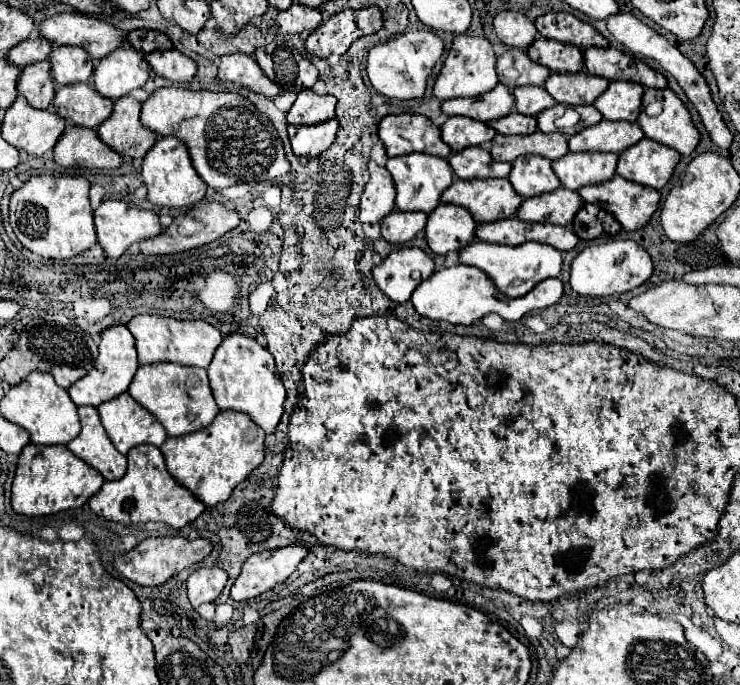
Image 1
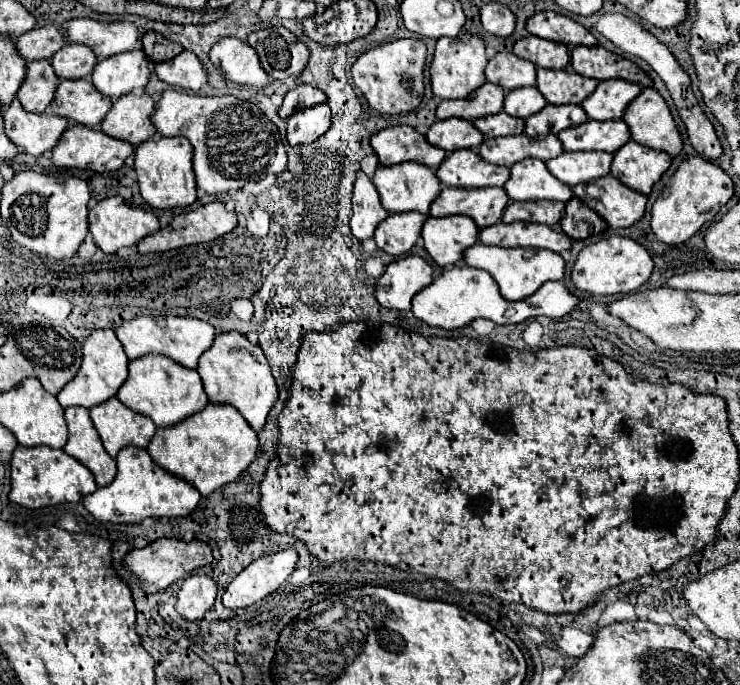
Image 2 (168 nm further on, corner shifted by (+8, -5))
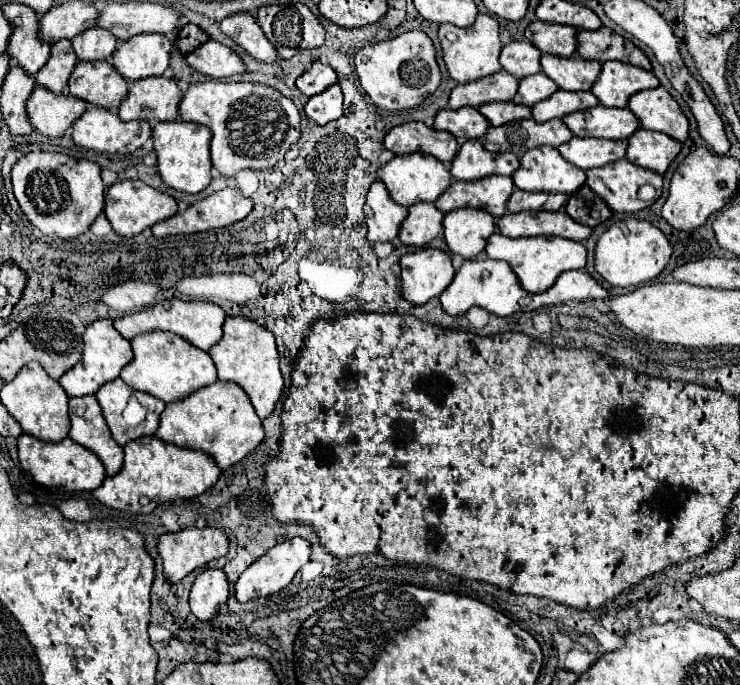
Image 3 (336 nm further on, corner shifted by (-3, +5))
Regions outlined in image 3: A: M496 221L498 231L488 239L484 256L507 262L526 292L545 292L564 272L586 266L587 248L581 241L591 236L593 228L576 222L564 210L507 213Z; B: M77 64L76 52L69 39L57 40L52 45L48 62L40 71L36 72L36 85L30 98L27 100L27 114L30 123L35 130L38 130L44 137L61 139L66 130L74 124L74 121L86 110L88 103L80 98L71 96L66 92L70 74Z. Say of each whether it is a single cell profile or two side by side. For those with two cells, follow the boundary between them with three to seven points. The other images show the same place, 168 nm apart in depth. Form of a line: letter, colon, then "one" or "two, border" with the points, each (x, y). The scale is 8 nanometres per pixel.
A: two, border (498, 231), (507, 237), (553, 235), (580, 241)
B: two, border (37, 85), (42, 85), (57, 93), (65, 92)

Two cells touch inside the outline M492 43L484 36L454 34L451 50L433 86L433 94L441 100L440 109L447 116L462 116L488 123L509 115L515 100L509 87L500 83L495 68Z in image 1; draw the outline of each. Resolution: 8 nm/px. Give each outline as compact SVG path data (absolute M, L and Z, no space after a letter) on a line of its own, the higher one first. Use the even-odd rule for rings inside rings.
M454 34L451 50L447 52L443 68L433 86L433 94L437 99L446 101L459 97L475 98L488 93L499 83L495 68L496 56L492 43L484 36Z
M503 83L475 98L459 97L442 101L440 109L447 116L462 116L488 123L509 115L514 110L513 92Z

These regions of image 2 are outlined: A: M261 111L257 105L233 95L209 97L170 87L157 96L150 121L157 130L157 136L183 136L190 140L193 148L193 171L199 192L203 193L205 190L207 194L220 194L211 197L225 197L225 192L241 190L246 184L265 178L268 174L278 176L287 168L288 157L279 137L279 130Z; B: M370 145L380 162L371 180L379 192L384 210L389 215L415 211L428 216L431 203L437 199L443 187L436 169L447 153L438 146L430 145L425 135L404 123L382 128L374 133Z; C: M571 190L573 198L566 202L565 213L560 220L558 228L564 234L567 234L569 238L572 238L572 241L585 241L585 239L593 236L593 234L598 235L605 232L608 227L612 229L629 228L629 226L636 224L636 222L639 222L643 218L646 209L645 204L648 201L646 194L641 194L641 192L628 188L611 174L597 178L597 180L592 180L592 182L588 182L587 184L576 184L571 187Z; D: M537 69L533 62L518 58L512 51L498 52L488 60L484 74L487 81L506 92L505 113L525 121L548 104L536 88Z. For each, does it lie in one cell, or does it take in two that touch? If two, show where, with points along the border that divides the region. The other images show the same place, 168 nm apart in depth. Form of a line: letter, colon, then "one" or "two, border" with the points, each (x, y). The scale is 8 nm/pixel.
A: one
B: two, border (380, 165), (391, 165), (400, 161), (413, 160), (435, 169)
C: two, border (573, 197), (579, 198), (588, 205), (608, 226)
D: two, border (535, 86), (517, 87), (506, 93)

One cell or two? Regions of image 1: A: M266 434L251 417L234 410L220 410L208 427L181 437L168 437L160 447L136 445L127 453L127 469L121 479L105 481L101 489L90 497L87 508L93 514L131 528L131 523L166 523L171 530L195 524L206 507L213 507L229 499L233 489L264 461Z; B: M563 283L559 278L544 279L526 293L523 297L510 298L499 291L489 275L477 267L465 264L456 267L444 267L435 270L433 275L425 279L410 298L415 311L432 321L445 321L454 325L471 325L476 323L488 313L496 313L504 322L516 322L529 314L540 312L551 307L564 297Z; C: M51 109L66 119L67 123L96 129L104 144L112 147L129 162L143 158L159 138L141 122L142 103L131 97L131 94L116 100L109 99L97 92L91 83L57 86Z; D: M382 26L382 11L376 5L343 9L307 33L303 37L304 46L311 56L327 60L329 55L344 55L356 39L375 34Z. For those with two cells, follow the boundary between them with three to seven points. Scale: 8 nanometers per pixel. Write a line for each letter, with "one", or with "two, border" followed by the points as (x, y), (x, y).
A: two, border (159, 447), (168, 472), (206, 506)
B: one
C: two, border (114, 100), (111, 114), (95, 128)
D: one

